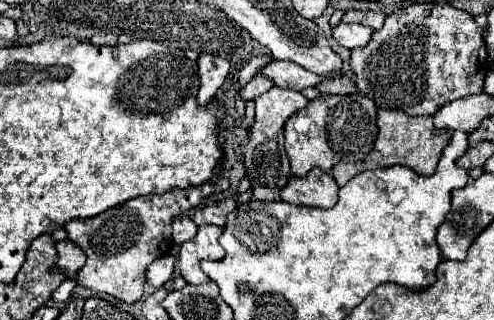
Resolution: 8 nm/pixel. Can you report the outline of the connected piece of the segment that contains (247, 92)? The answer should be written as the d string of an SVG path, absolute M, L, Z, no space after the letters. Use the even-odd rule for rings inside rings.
M256 74L256 76L254 76L254 78L240 90L240 96L242 96L244 102L254 100L254 98L260 96L262 92L270 90L272 84L274 84L274 82L270 82L270 78L266 78L266 76L262 76L262 74Z

